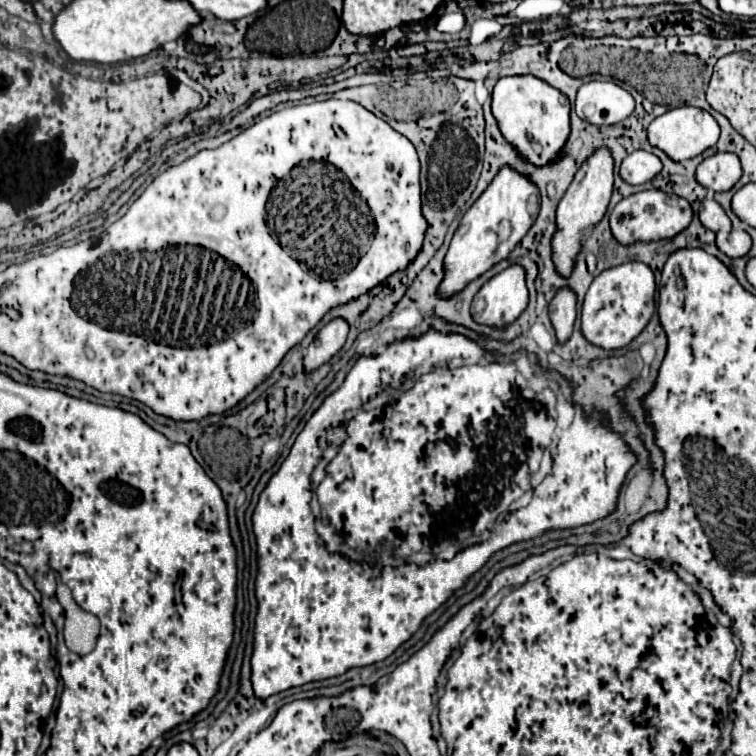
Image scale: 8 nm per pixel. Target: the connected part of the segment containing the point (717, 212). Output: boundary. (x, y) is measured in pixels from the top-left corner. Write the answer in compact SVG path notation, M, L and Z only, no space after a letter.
M706 197L702 207L700 207L700 221L704 223L704 227L712 229L714 233L718 231L730 231L730 219L728 215L724 217L720 205L712 199L712 197Z

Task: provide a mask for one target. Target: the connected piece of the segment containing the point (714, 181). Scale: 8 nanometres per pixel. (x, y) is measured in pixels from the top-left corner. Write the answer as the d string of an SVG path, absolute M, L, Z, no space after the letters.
M714 153L706 157L698 169L696 179L700 185L712 191L728 191L742 177L742 163L734 153Z

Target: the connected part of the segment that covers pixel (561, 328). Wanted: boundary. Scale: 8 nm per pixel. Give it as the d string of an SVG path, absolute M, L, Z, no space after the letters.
M570 287L558 289L548 309L558 341L566 341L572 335L572 325L576 319L576 293Z

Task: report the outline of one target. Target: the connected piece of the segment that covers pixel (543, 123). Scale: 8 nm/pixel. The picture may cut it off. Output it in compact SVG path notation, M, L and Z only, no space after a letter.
M534 75L500 77L492 91L492 115L496 117L506 141L534 165L554 161L570 133L568 97Z

